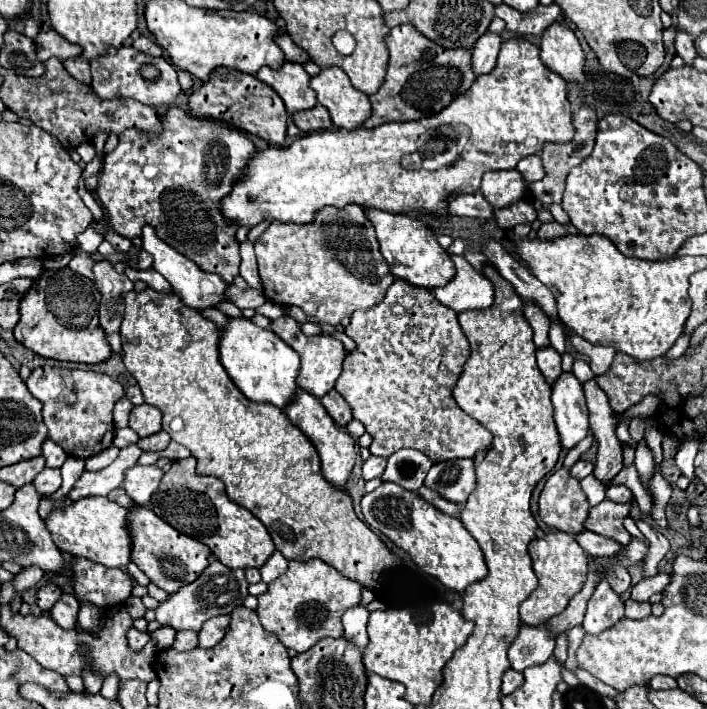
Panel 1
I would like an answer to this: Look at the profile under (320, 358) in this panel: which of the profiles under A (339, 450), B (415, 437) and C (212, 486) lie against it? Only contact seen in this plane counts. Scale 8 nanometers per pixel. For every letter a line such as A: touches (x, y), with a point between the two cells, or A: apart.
A: touches (309, 392)
B: touches (341, 370)
C: apart

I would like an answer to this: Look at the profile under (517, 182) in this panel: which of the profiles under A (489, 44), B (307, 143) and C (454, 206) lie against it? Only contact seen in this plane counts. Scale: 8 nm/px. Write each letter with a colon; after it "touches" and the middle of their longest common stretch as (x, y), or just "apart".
A: apart
B: touches (492, 170)
C: touches (486, 199)

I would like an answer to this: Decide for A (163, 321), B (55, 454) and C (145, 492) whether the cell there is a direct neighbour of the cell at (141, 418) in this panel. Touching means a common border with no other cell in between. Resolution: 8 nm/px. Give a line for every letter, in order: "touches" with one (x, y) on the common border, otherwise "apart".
A: touches (159, 410)
B: apart
C: apart

